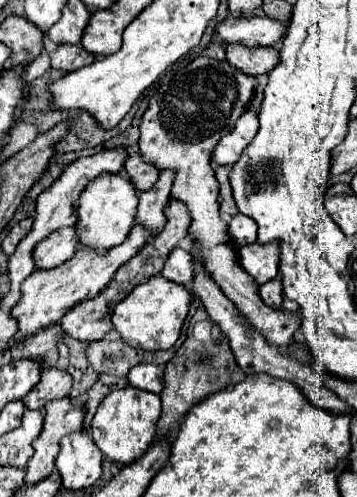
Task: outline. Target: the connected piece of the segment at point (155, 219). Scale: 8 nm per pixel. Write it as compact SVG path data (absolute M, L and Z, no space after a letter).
M160 171L158 183L150 191L140 193L136 223L148 227L152 231L152 237L158 235L158 231L162 231L162 227L166 225L164 209L170 201L170 183L172 181L174 181L172 171Z

